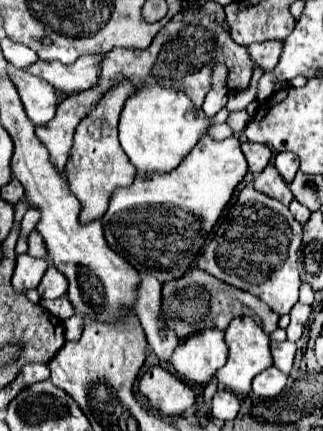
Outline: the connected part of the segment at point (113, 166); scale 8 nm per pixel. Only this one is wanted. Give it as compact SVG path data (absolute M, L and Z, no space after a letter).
M121 81L117 87L111 89L109 95L105 95L105 99L97 105L97 109L79 123L75 131L75 143L71 147L69 161L67 161L67 181L71 193L81 203L81 213L79 213L81 223L91 223L95 219L101 219L107 213L111 193L115 193L115 189L119 187L129 187L135 179L135 167L131 167L131 161L121 151L117 139L117 125L119 125L123 103L133 93L135 87L131 87L131 83L127 81Z

